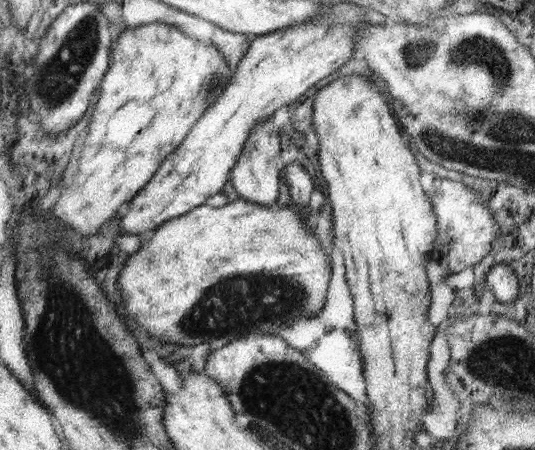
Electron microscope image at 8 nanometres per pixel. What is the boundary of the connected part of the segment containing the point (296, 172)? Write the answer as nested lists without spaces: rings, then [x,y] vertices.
[[[291,163],[285,170],[285,183],[288,186],[289,195],[295,207],[302,209],[304,215],[310,211],[309,203],[314,191],[311,175],[299,163]]]

